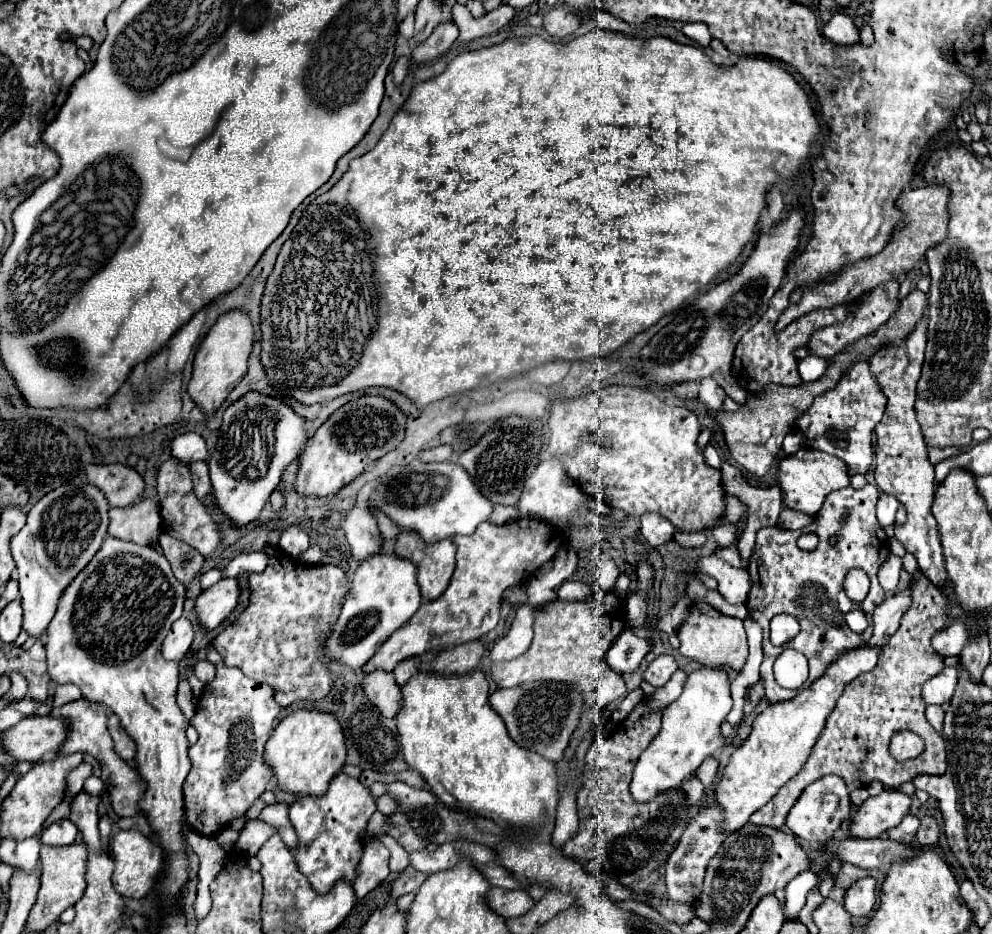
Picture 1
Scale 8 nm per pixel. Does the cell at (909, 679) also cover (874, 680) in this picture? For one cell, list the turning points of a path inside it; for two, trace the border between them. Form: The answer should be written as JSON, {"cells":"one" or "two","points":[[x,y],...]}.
{"cells":"one","points":[[891,681]]}

